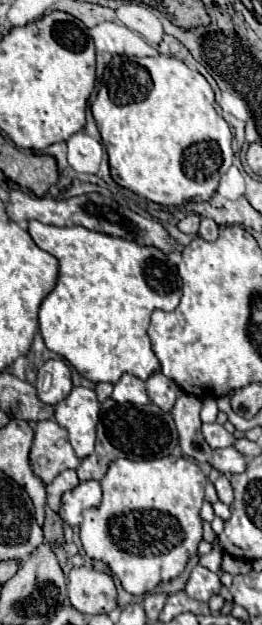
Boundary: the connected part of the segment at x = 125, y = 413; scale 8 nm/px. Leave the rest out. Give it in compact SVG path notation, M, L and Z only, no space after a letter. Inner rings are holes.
M106 399L100 409L100 423L98 423L98 439L96 439L96 451L88 455L78 471L84 471L86 479L90 477L88 471L102 471L102 477L108 469L108 461L114 461L118 457L126 459L154 459L154 457L166 457L172 455L174 447L178 445L176 425L170 413L164 413L160 407L154 407L152 403L134 407L130 403L120 405L114 399ZM104 457L104 459L98 459Z

